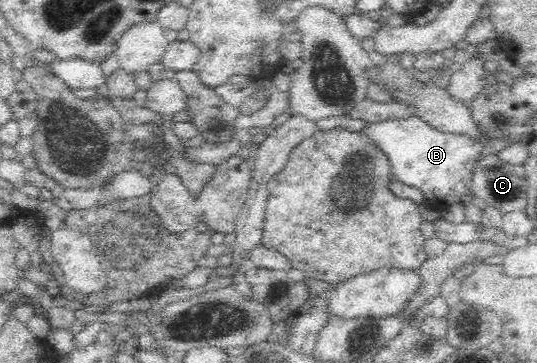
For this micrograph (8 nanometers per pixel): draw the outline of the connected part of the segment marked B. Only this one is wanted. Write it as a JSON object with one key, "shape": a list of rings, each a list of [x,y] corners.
{"shape":[[[413,114],[405,119],[371,123],[362,130],[367,131],[374,143],[387,155],[392,171],[391,179],[417,188],[427,204],[433,198],[444,201],[449,196],[455,196],[453,190],[464,194],[466,199],[469,197],[473,170],[483,150],[483,144],[471,136],[441,132]]]}

